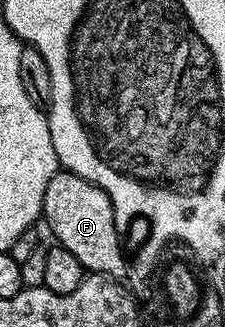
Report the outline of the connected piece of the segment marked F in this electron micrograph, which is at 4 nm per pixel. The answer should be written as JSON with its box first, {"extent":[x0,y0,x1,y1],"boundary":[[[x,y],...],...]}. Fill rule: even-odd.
{"extent":[42,172,126,279],"boundary":[[[58,172],[44,191],[42,217],[47,227],[54,232],[53,240],[68,251],[72,251],[72,255],[80,259],[83,270],[111,279],[122,279],[125,275],[126,257],[122,254],[122,241],[118,238],[120,226],[114,222],[114,202],[108,199],[108,195],[100,187],[96,187],[91,181],[75,173]]]}

